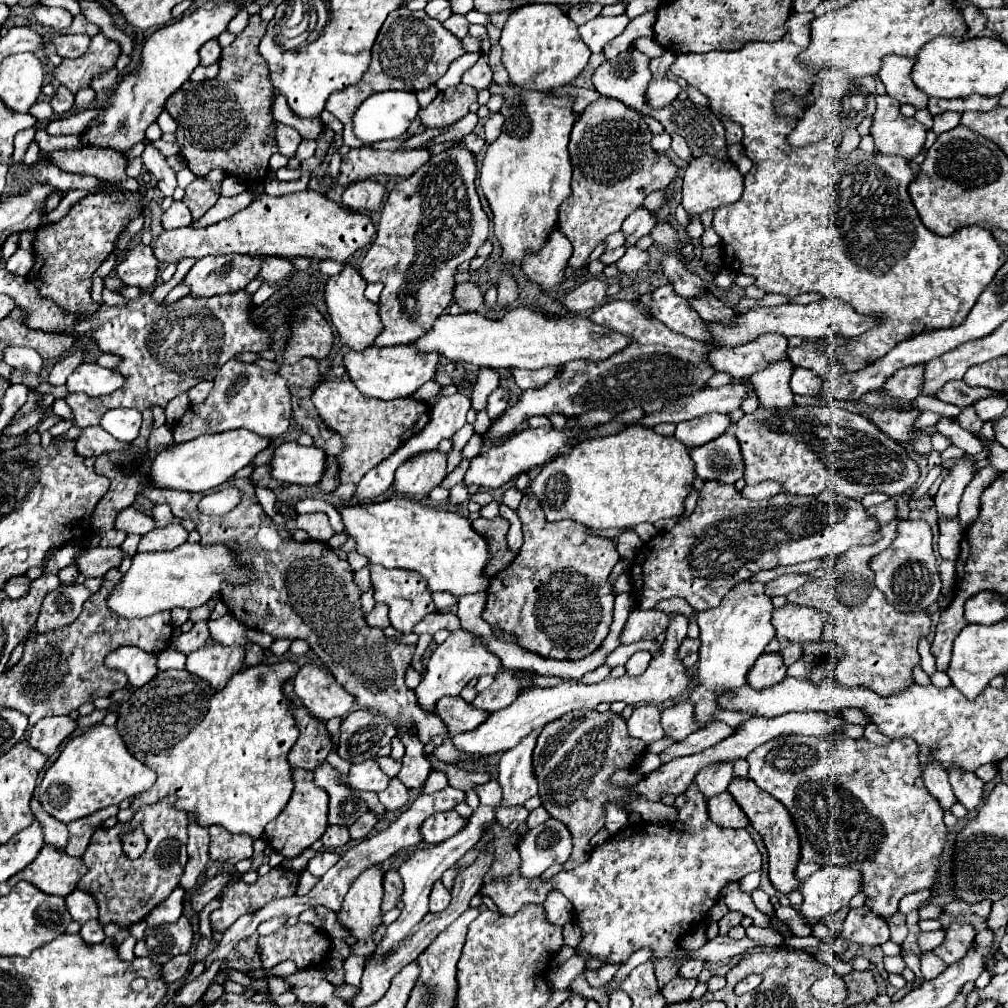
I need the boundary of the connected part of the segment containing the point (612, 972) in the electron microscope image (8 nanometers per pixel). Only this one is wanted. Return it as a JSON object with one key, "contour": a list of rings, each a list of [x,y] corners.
{"contour":[[[605,964],[597,971],[586,969],[584,975],[591,987],[603,987],[614,978],[620,967],[621,964]]]}

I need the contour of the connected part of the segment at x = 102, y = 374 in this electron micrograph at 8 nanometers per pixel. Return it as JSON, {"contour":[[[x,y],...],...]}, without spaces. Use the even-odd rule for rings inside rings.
{"contour":[[[81,363],[67,379],[69,393],[85,393],[89,397],[111,395],[123,385],[123,377],[113,369],[103,369],[97,363]]]}

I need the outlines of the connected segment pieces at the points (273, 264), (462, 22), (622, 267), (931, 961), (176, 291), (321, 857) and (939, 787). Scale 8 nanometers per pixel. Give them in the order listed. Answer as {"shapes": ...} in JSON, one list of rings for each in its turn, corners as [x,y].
{"shapes":[[[[269,257],[269,259],[265,259],[265,263],[259,271],[259,277],[263,277],[265,283],[281,283],[287,279],[287,275],[291,271],[295,271],[291,261],[281,259],[281,257]]],[[[451,15],[451,19],[447,19],[443,23],[445,29],[449,29],[453,35],[457,35],[459,39],[463,39],[469,31],[469,21],[463,17],[463,15]]],[[[636,246],[629,247],[626,250],[623,257],[616,262],[616,266],[621,273],[633,275],[646,267],[649,260],[647,250],[642,251]]],[[[933,951],[921,955],[921,971],[923,971],[923,977],[925,977],[925,979],[933,979],[933,977],[941,975],[945,967],[947,967],[947,965],[941,963],[941,959],[939,959],[937,955],[933,955]]],[[[179,284],[169,293],[169,295],[167,295],[167,297],[162,302],[162,305],[164,307],[167,307],[167,305],[175,303],[175,301],[178,301],[179,299],[188,294],[189,294],[189,288],[184,284]]],[[[319,851],[311,861],[309,861],[309,873],[311,875],[315,875],[315,877],[321,877],[321,875],[325,875],[335,863],[339,861],[339,855],[337,853],[333,853],[333,851]]],[[[929,765],[927,771],[923,771],[923,781],[925,781],[925,789],[933,795],[933,799],[937,799],[941,809],[949,811],[957,803],[947,773],[939,765]]]]}

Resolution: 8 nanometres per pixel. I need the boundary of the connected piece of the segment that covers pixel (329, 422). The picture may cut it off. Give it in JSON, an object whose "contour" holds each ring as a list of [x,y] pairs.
{"contour":[[[349,375],[325,379],[315,389],[313,403],[325,425],[341,433],[345,439],[345,449],[337,457],[341,467],[341,483],[359,483],[359,479],[369,469],[387,459],[399,445],[403,445],[409,437],[419,433],[429,421],[429,407],[425,403],[413,399],[383,401],[361,395],[357,387],[351,383]]]}

